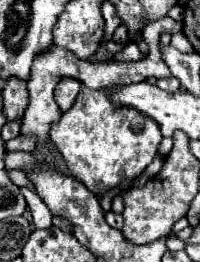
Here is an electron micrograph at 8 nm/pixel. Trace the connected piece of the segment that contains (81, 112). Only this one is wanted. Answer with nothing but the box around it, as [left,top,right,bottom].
[50,87,162,197]

